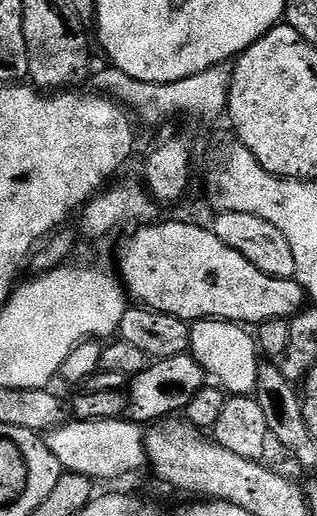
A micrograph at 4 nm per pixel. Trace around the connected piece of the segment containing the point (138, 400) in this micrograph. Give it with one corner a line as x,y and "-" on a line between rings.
190,352
173,355
173,359
152,360
145,371
130,378
126,416
136,425
144,427
162,423
182,414
193,403
193,395
205,388
203,368
191,356

